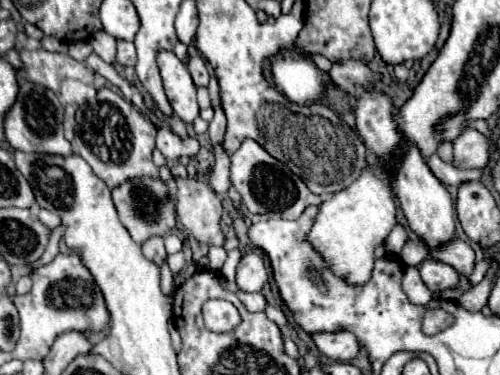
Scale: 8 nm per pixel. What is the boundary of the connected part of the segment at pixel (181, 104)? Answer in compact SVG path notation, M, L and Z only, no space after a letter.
M158 50L158 68L164 80L166 96L174 112L184 122L190 124L198 116L198 102L196 102L196 86L190 78L188 68L170 50Z

